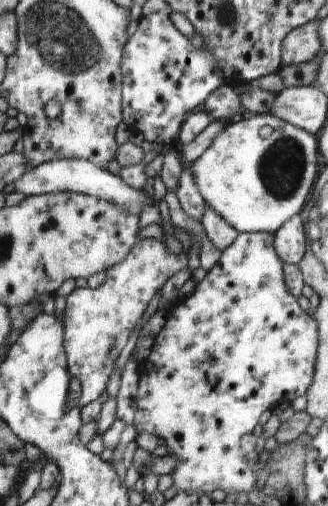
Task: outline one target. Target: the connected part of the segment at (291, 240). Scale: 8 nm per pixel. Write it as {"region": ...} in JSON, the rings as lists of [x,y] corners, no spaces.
{"region":[[[295,215],[290,221],[284,223],[280,230],[276,231],[275,250],[276,255],[284,264],[299,264],[306,253],[310,242],[304,232],[304,223],[300,215]]]}

